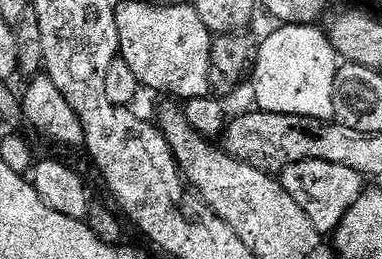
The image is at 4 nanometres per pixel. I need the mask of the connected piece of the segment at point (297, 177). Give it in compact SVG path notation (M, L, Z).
M301 161L282 170L280 180L284 191L296 199L296 204L312 219L312 227L323 235L333 234L339 223L348 215L352 203L360 199L364 191L364 179L352 167L340 167L340 163Z

